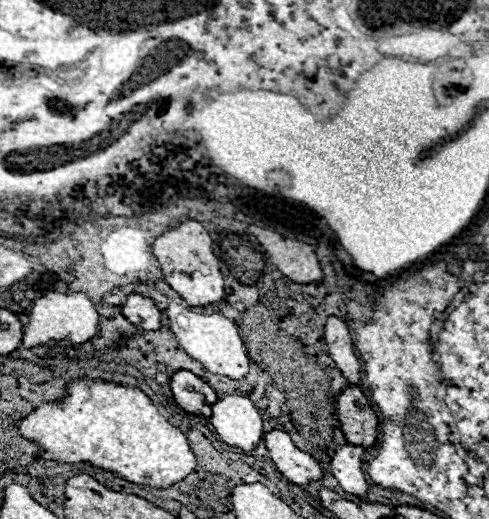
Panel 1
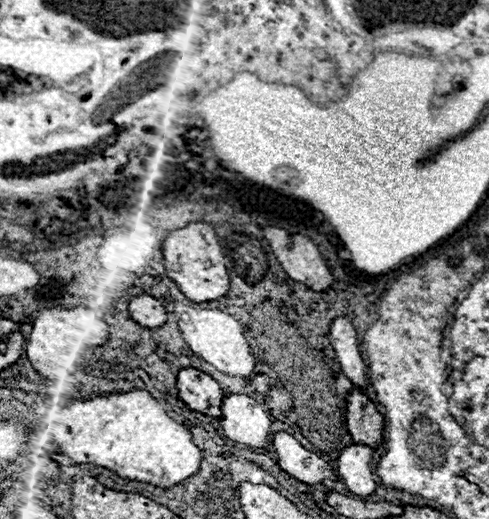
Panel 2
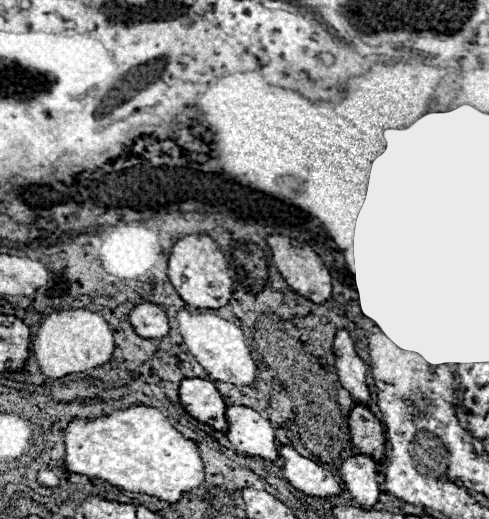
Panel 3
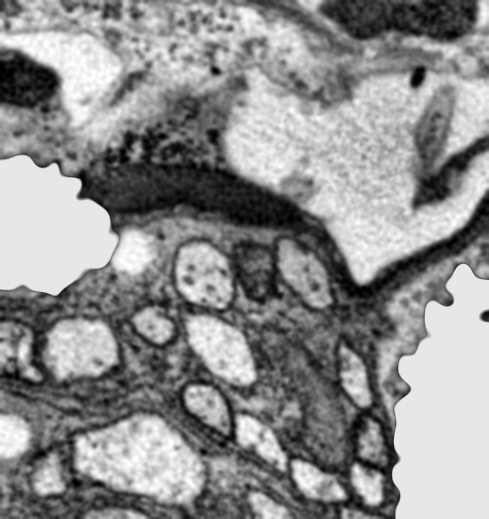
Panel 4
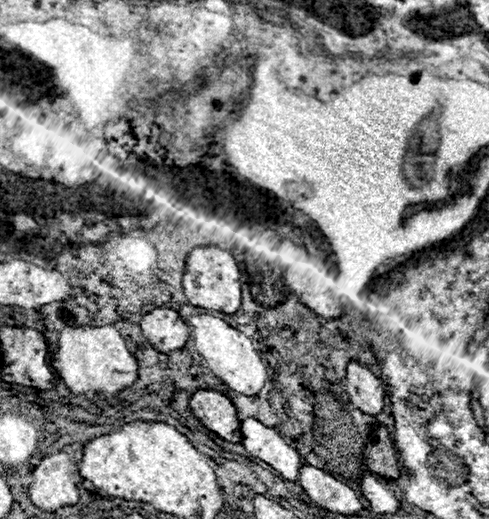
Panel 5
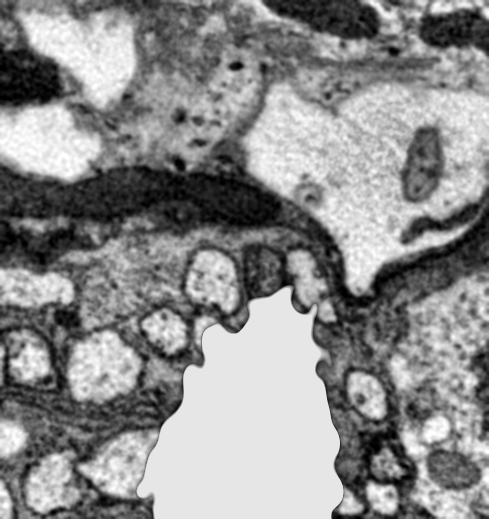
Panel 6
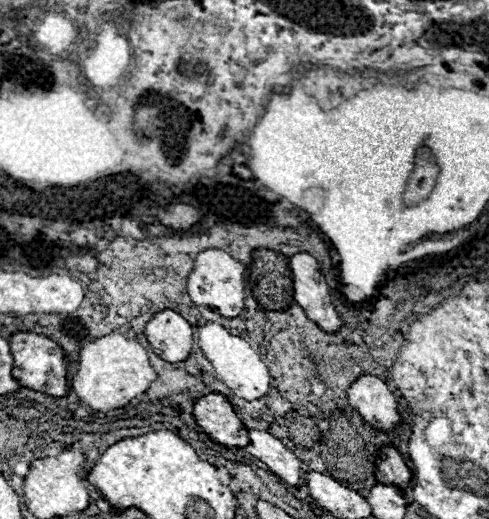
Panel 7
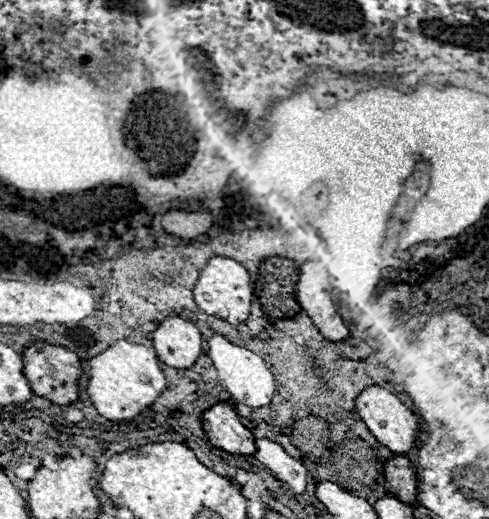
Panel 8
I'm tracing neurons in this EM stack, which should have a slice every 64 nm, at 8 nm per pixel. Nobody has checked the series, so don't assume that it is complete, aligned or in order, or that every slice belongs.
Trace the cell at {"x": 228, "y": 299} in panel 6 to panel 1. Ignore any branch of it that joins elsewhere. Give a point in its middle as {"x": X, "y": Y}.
{"x": 189, "y": 265}

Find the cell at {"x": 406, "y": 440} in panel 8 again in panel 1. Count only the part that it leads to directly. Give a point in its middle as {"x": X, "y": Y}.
{"x": 337, "y": 335}

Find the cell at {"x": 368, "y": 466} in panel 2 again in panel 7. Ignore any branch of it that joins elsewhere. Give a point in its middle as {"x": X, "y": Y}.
{"x": 388, "y": 504}

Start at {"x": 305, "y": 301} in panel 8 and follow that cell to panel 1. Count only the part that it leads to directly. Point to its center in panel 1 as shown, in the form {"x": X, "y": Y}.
{"x": 295, "y": 260}

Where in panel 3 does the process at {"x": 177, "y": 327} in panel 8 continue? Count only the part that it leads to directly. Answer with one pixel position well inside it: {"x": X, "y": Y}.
{"x": 149, "y": 321}

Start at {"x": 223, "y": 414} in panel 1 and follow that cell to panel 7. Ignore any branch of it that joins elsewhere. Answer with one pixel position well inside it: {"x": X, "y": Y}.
{"x": 264, "y": 445}

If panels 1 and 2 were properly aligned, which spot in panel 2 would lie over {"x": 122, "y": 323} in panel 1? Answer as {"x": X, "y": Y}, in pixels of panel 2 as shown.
{"x": 124, "y": 317}

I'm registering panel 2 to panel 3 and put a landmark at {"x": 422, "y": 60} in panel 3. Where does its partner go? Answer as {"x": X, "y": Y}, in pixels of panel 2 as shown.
{"x": 424, "y": 54}

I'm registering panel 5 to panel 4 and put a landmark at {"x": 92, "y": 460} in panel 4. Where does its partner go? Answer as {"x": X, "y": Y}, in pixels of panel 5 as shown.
{"x": 96, "y": 462}

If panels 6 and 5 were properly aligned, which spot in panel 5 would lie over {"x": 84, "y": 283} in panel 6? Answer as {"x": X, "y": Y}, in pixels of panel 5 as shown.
{"x": 88, "y": 285}

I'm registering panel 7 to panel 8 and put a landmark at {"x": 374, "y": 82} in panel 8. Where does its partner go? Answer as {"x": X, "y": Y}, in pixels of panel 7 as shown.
{"x": 377, "y": 86}

